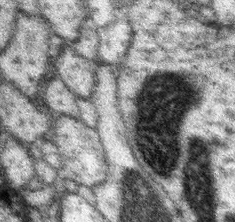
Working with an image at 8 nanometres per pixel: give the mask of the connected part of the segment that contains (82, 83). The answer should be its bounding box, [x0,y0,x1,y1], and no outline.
[51,41,96,100]

